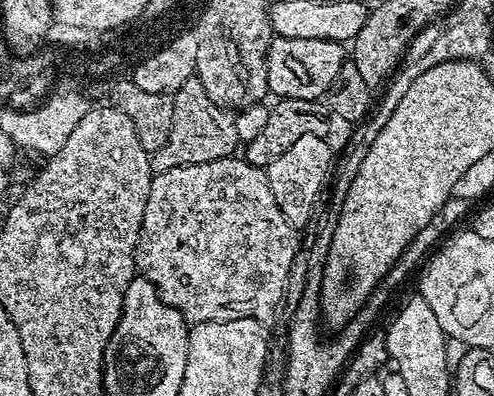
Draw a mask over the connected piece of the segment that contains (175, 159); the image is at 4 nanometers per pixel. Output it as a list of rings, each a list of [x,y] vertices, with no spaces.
[[[195,78],[182,82],[182,86],[172,96],[174,102],[174,122],[170,125],[170,138],[162,150],[151,153],[152,167],[156,172],[165,172],[178,166],[190,166],[198,162],[214,162],[218,158],[233,155],[241,143],[236,133],[236,117],[227,108],[219,108],[206,94],[206,86]]]

